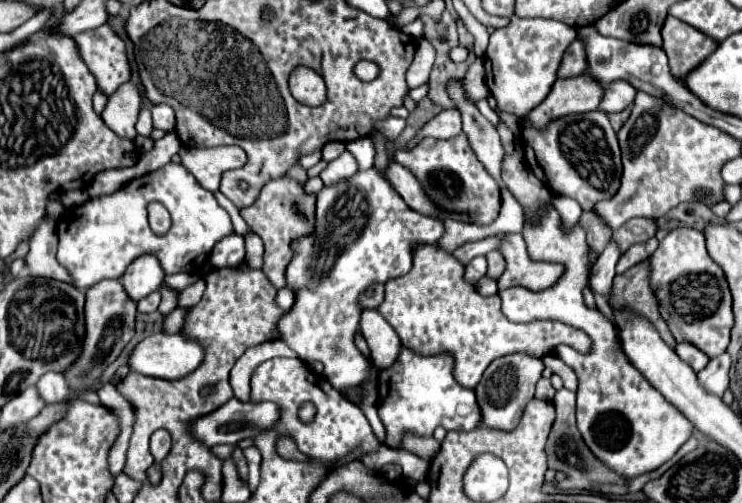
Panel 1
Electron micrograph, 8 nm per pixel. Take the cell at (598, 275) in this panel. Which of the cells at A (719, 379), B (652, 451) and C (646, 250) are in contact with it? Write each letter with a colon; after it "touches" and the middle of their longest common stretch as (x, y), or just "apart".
A: apart
B: touches (588, 276)
C: touches (616, 264)

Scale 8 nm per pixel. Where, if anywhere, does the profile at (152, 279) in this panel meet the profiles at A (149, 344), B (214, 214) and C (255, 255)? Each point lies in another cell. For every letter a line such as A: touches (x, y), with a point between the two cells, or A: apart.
A: apart
B: touches (142, 254)
C: apart

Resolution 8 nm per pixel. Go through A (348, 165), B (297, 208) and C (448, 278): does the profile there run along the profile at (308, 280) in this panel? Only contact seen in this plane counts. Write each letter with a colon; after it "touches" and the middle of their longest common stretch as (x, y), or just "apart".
A: touches (341, 180)
B: touches (300, 236)
C: touches (412, 261)

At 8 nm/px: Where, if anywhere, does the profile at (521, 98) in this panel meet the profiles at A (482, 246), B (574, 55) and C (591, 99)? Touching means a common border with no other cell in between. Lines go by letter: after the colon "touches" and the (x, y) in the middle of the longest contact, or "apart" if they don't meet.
A: apart
B: touches (562, 56)
C: touches (541, 101)

